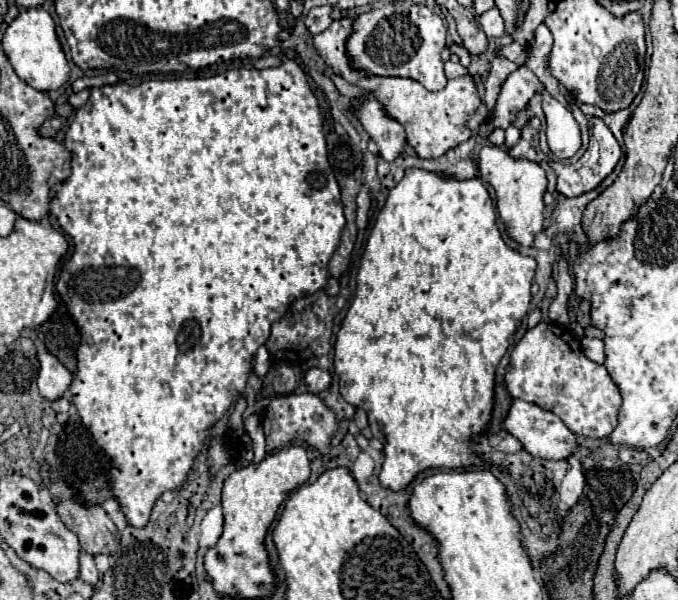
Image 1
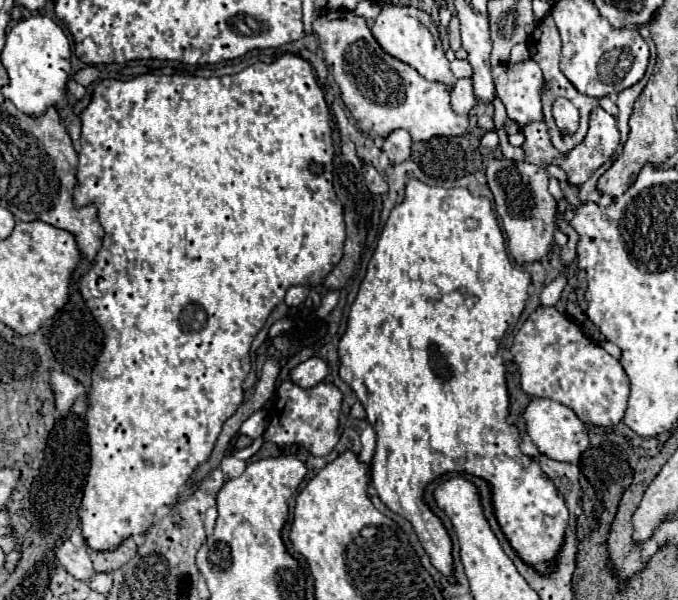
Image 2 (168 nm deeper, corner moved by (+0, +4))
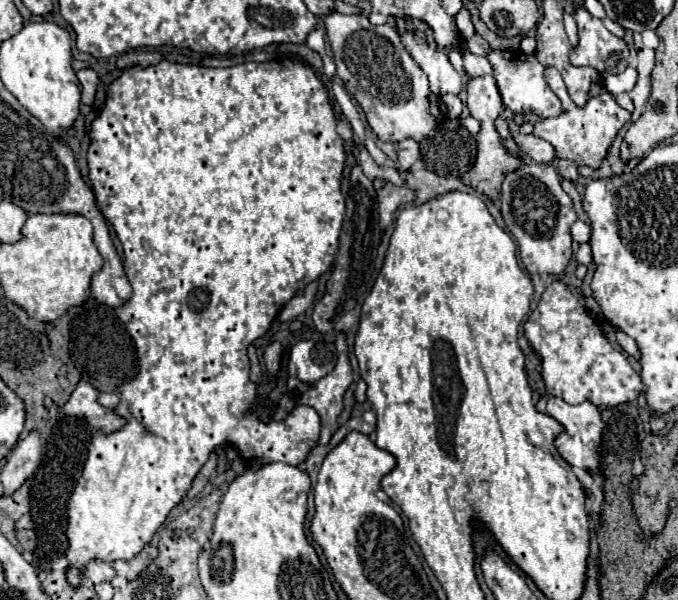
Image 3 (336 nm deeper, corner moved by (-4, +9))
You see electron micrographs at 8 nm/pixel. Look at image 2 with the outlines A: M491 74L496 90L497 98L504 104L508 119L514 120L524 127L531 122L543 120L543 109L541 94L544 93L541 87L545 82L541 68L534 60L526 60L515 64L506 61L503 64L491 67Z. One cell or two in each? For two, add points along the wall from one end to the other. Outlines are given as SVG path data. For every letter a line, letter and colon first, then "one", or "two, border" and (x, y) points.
A: one

